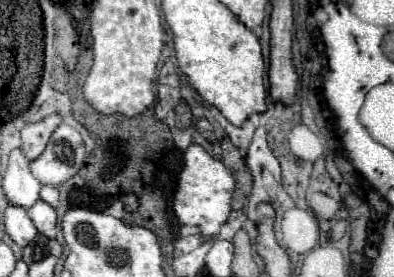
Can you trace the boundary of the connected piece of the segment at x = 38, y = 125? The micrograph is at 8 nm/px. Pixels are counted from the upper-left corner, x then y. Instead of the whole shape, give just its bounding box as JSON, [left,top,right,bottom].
[22,114,62,160]

